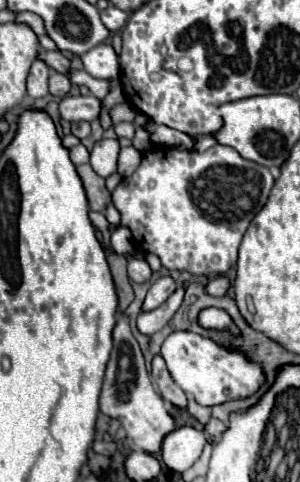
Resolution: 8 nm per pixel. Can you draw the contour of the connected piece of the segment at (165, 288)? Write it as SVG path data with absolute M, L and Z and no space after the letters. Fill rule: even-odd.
M164 275L160 277L158 281L154 281L154 285L150 287L148 295L146 295L146 301L144 301L144 311L150 311L150 309L156 309L160 307L172 293L176 291L176 281L170 277L170 275Z

